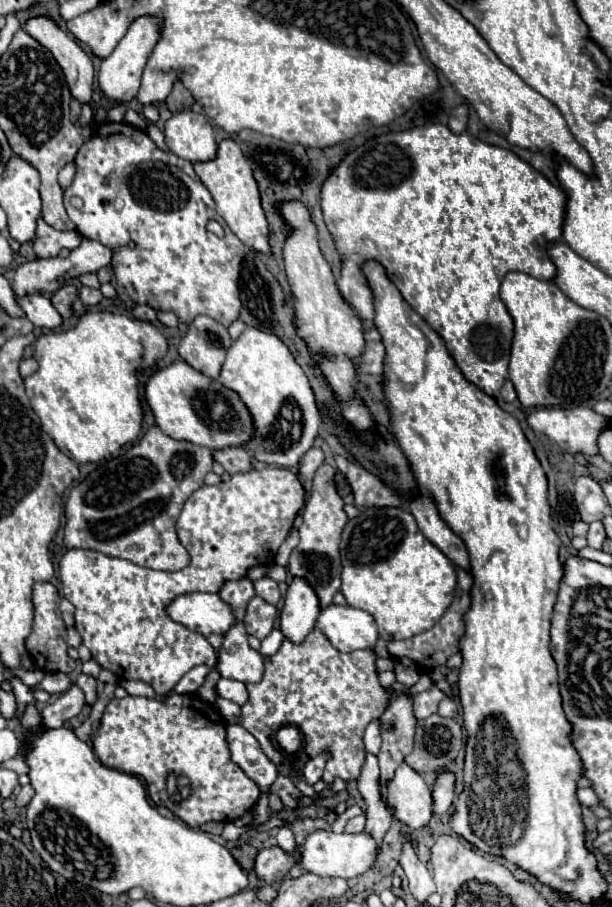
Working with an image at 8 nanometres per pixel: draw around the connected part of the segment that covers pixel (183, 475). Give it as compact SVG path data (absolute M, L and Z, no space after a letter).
M157 426L149 428L143 440L123 454L123 460L121 456L113 456L109 458L109 462L105 460L83 482L71 488L69 500L65 502L65 518L69 522L65 524L65 548L87 548L103 552L105 556L125 558L137 566L145 566L151 570L183 570L191 558L177 538L175 522L183 510L185 500L203 486L203 478L211 470L211 466L213 456L209 448L173 440L165 436Z

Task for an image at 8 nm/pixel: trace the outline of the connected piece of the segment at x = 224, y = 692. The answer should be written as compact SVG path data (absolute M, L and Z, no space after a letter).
M221 678L217 682L217 694L235 702L235 704L245 704L247 698L249 698L249 692L247 692L245 684L237 682L237 680L229 680L229 678Z

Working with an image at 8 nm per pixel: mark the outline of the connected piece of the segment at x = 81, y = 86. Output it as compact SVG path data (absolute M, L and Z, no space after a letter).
M45 16L27 20L25 30L55 56L57 64L65 74L71 96L77 98L81 104L89 104L95 74L91 58L77 46L73 38L69 38L53 20Z

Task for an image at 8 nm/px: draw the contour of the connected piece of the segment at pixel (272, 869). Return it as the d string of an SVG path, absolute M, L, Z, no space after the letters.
M279 846L263 848L257 854L255 872L269 882L277 882L277 880L283 880L287 876L287 872L291 870L291 866L295 862L297 862L297 856L283 852Z

